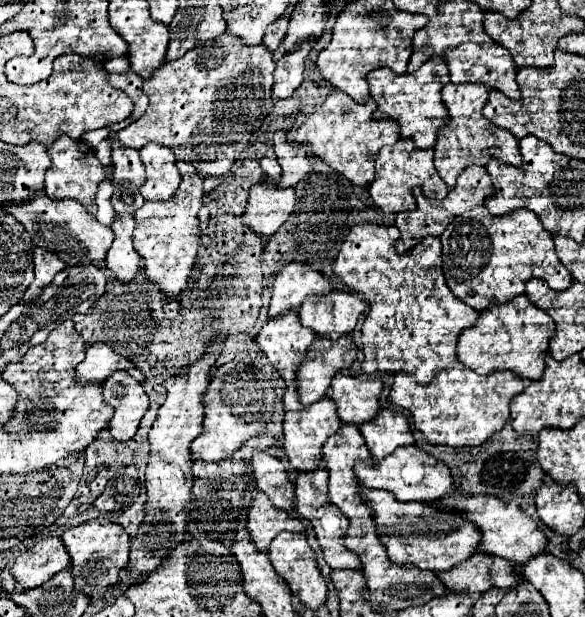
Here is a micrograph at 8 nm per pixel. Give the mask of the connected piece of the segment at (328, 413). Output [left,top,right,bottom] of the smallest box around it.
[283,382,341,472]

